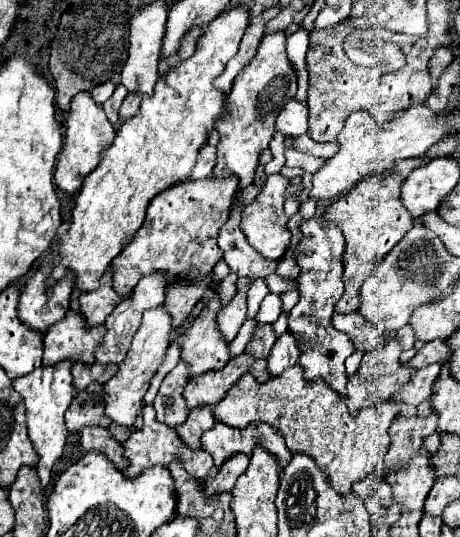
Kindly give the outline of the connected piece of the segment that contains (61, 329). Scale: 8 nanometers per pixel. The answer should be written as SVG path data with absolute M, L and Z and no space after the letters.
M70 310L64 322L58 322L44 336L44 356L42 366L52 366L64 360L82 362L86 366L92 364L92 350L96 342L104 336L104 326L86 328L80 312Z

